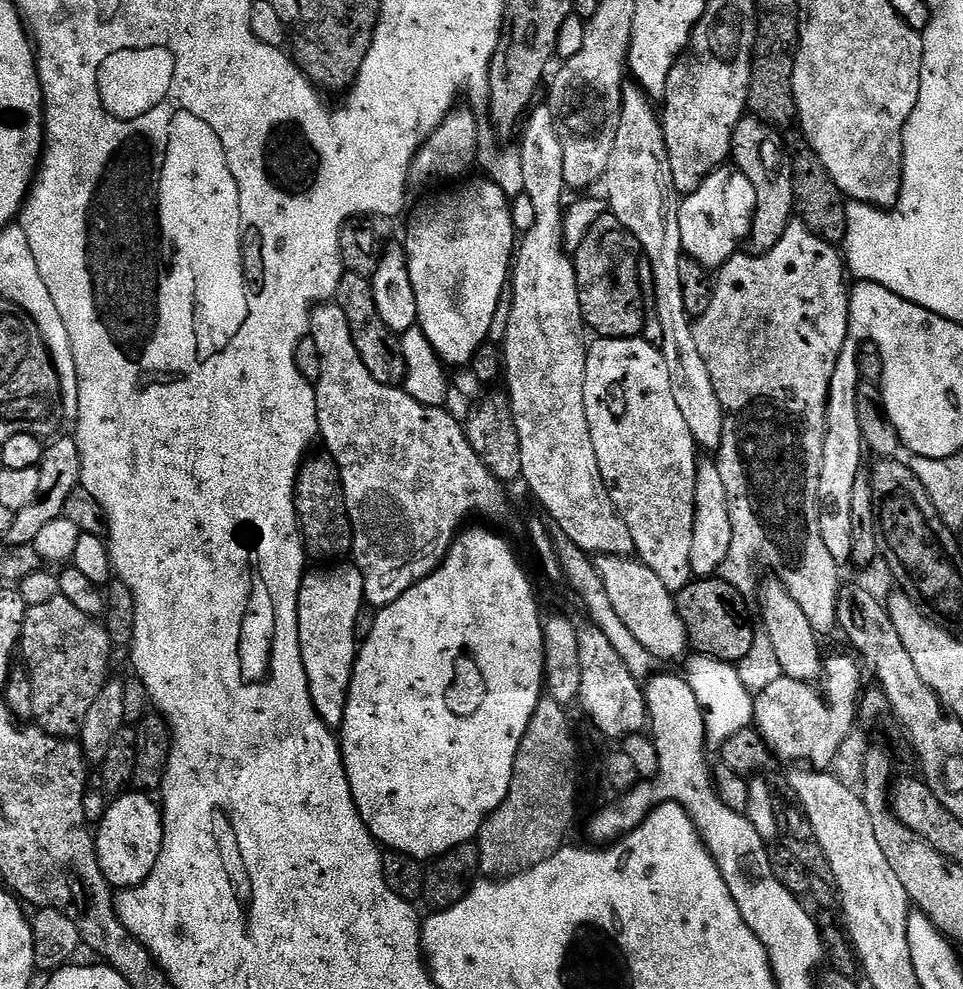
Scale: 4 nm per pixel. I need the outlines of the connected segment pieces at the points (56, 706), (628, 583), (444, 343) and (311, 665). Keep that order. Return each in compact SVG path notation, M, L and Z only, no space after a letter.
M55 596L42 606L29 608L19 651L34 686L35 723L51 736L79 737L82 722L86 722L94 698L102 694L110 679L108 670L113 667L110 634L105 625L97 617L82 614L64 596Z
M596 556L594 563L606 588L606 598L610 598L610 606L614 606L614 614L618 614L618 618L622 618L622 622L626 622L626 630L630 630L630 634L634 634L637 642L652 657L657 661L676 660L680 655L683 657L689 651L686 626L676 609L675 595L670 590L666 590L666 586L662 586L662 578L658 578L658 574L654 574L654 570L650 570L639 559L627 556Z
M491 178L483 179L484 180L472 180L469 184L457 183L455 186L452 186L457 186L457 188L452 188L449 192L444 192L441 196L436 196L433 200L426 201L425 204L413 214L412 221L408 224L408 237L402 241L404 254L408 257L410 286L414 286L414 298L418 302L416 323L418 327L424 331L426 338L430 338L430 346L434 346L434 350L440 356L441 361L448 366L451 366L451 364L456 364L455 366L471 365L478 346L482 346L488 340L488 331L494 319L494 312L498 307L499 295L502 294L503 288L510 284L510 269L513 267L514 253L518 248L518 233L516 223L512 220L510 198Z
M332 562L327 566L316 566L313 572L312 569L305 571L298 598L298 638L302 666L306 666L314 710L318 710L318 714L333 730L339 729L344 722L358 651L354 622L358 618L358 610L365 604L364 579L355 564Z

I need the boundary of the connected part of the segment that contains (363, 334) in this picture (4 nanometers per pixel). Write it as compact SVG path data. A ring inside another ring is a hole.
M345 271L339 286L336 287L334 300L346 314L346 322L350 322L350 334L354 338L354 346L358 346L358 354L366 370L370 370L370 374L374 374L378 382L393 386L403 385L407 370L400 349L400 336L392 332L390 326L386 326L386 322L382 322L378 314L378 306L374 302L371 279L360 276L356 272Z

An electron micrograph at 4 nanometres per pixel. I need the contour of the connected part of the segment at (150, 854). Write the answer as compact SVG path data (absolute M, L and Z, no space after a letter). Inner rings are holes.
M128 790L117 795L116 800L104 812L100 829L95 829L96 853L102 874L113 889L123 890L138 886L154 870L158 854L162 850L164 818L159 803L151 800L151 795L140 790Z

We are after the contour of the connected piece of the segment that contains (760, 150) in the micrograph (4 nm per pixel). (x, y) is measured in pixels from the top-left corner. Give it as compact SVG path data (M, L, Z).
M748 114L738 122L732 135L731 163L746 178L750 178L750 186L754 186L756 195L756 213L752 215L752 231L750 244L757 253L769 252L782 238L794 216L796 191L792 185L793 161L784 153L784 140L779 131L757 116Z

